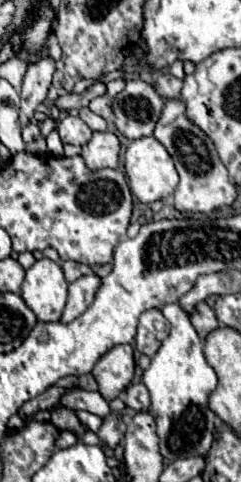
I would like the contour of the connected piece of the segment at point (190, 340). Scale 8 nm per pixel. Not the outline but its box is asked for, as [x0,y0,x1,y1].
[143,304,217,460]

